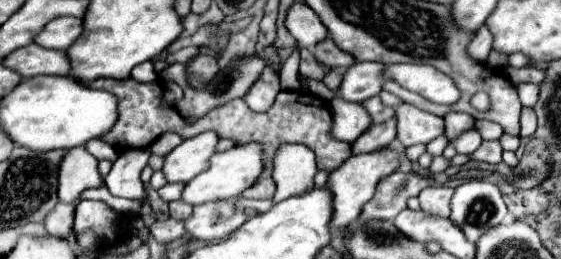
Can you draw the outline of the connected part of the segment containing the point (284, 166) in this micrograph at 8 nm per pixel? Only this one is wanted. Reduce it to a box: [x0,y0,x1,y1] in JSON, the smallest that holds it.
[272,143,316,203]

